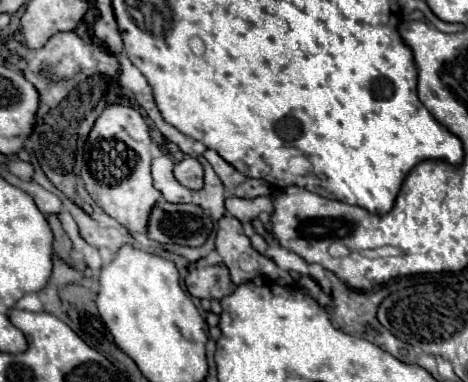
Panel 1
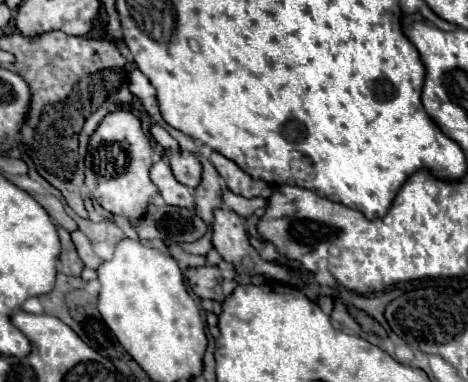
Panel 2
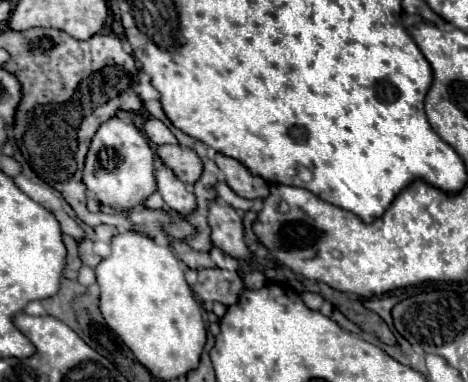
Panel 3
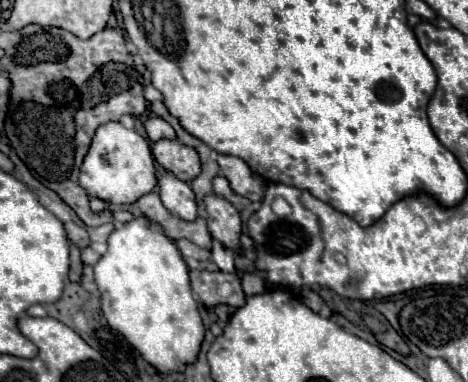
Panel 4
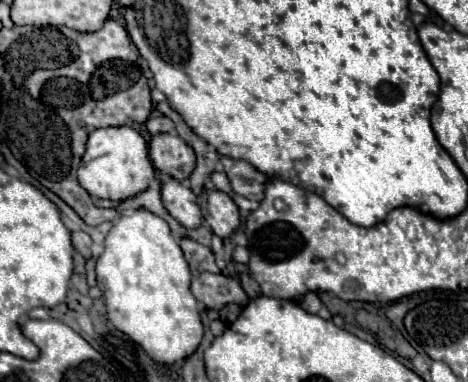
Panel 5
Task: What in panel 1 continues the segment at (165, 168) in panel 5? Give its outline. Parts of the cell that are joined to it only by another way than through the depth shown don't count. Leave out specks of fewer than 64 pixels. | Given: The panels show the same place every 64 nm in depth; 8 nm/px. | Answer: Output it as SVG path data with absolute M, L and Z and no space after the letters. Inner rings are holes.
M192 156L180 160L174 166L174 176L176 176L176 180L182 186L186 186L190 190L200 190L204 186L204 180L202 180L202 176L204 176L202 164L196 158L192 158Z

